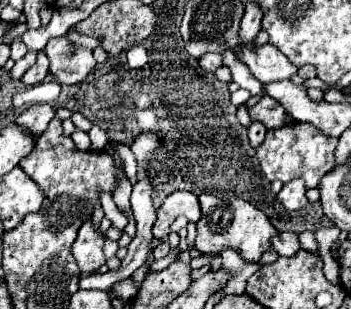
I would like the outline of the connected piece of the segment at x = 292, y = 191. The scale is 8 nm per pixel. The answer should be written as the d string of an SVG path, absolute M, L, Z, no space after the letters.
M301 178L299 180L291 180L279 192L279 200L287 210L299 210L299 208L309 204L309 200L305 196L305 190L307 188L305 188L305 182Z

